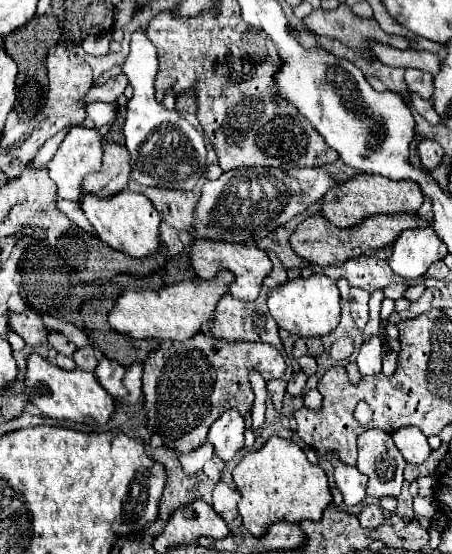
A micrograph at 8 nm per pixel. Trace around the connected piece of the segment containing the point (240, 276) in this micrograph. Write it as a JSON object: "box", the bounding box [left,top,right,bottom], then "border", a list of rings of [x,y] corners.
{"box":[191,240,273,302],"border":[[[197,240],[191,246],[191,264],[197,272],[199,278],[203,280],[211,280],[219,270],[231,270],[235,274],[235,282],[231,284],[231,296],[245,300],[245,302],[253,302],[259,298],[261,286],[265,276],[271,272],[273,264],[269,260],[269,256],[255,248],[255,246],[241,246],[241,244],[229,244],[229,242],[211,242],[211,240]]]}

